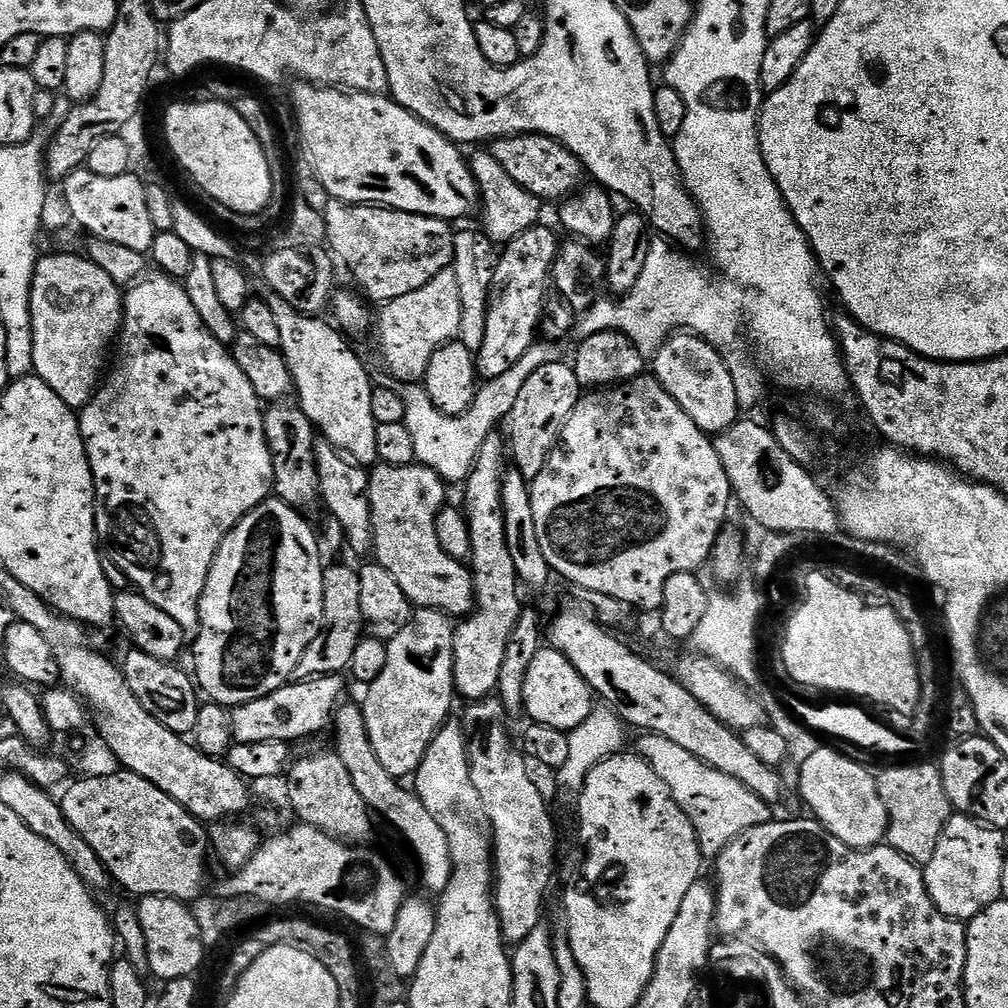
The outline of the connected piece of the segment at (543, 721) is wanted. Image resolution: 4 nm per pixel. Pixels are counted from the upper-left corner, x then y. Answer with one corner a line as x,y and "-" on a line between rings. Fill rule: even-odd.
541,646
538,654
534,654
530,666
526,670
526,680
522,686
524,695
523,711
528,712
527,719
534,724
554,726
554,730
565,734
580,726
594,709
594,693
587,682
574,670
570,661
562,653
551,646

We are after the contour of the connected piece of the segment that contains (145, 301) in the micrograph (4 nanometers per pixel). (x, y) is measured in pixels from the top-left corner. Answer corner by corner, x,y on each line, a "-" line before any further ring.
163,274
145,275
136,281
123,293
122,296
122,323
118,333
118,347
114,352
114,359
103,377
102,383
93,392
91,400
79,409
80,433
84,439
86,458
90,462
92,477
96,483
96,499
105,509
127,508
131,506
136,510
143,510
152,517
156,524
160,524
160,537
155,543
158,551
162,554
164,568
168,568
168,581
164,584
164,600
160,600
158,610
170,614
174,622
184,624
185,637
195,637
200,631
200,617
197,615
200,595
206,586
208,572
220,549
220,542
232,531
232,528
250,510
254,510
264,500
273,495
272,483
272,459
264,433
264,408
262,401
257,396
254,386
250,386
250,378
242,374
238,362
234,362
231,351
225,345
217,342
202,326
202,318
198,318
198,312
194,310
194,304
190,302
188,291
183,283
173,280
171,276

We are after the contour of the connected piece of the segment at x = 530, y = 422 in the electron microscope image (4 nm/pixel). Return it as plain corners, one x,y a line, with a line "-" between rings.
557,362
538,366
526,383
522,385
514,408
510,410
506,425
506,440
510,445
510,460
514,463
515,471
522,474
526,481
533,481
542,474
549,456
552,455
560,439
560,431
564,428
564,421
570,418
574,406
582,395
582,387
571,363

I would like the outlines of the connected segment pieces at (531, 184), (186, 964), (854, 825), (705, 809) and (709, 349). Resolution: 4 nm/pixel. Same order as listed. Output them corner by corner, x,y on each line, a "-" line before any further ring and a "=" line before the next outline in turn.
529,132
522,136
503,136
500,140
491,141
490,151
494,158
530,194
534,194
541,202
559,202
565,196
573,195
581,187
582,165
578,157
566,146
538,132
=
141,896
135,905
136,913
146,936
146,954
150,958
150,970
160,982
195,977
204,960
204,940
200,937
200,924
189,905
169,896
=
816,748
800,764
800,796
811,815
834,838
851,848
875,848
885,839
888,831
888,811
880,795
876,793
873,773
868,773
860,764
832,748
=
651,734
641,737
635,751
668,788
674,803
684,812
701,849
708,851
709,848
712,854
719,853
720,849
725,848
738,834
759,824
767,824
773,819
773,809
750,790
746,790
742,782
706,766
701,760
682,750
682,746
674,746
674,742
666,738
=
673,334
650,360
650,372
663,386
666,394
694,418
694,426
709,434
726,431
741,419
742,409
734,386
732,372
720,351
707,344
701,336

